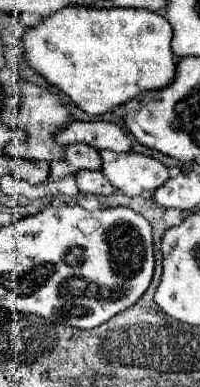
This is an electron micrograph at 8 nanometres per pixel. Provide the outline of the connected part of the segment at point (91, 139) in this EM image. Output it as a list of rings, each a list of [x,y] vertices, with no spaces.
[[[71,122],[65,130],[57,132],[57,142],[67,144],[89,144],[97,150],[113,150],[113,152],[129,152],[131,140],[129,136],[113,122]]]

